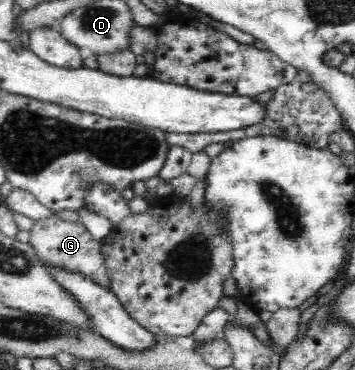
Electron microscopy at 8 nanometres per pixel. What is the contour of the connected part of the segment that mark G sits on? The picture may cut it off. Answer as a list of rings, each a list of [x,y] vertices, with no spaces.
[[[52,215],[34,222],[29,231],[28,243],[43,263],[53,265],[58,269],[70,269],[76,273],[83,273],[100,285],[110,285],[110,278],[108,278],[108,272],[104,266],[104,258],[100,252],[102,241],[94,240],[82,222],[67,222],[57,215]]]

